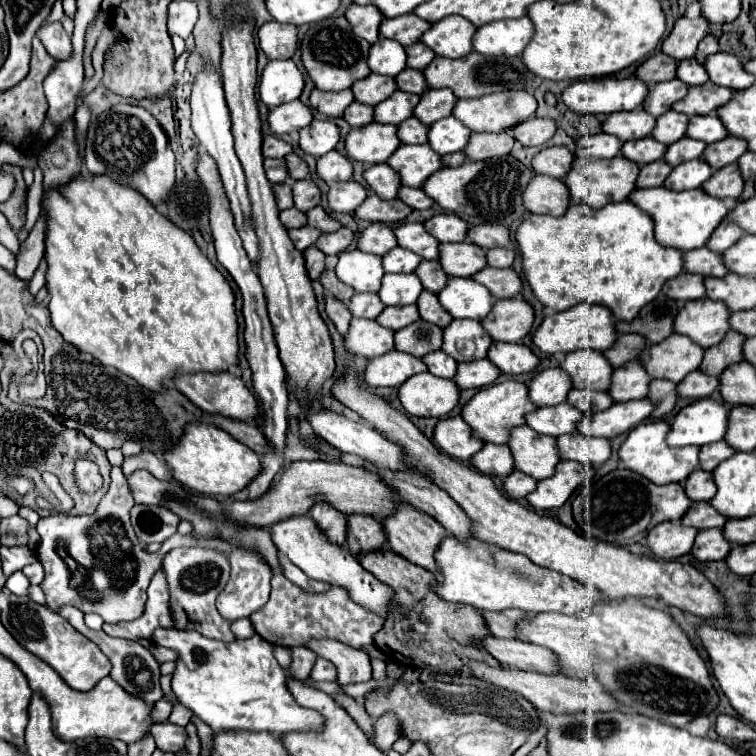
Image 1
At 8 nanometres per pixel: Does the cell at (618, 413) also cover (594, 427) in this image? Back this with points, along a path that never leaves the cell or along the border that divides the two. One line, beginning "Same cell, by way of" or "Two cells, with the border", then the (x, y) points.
Same cell, by way of (597, 425)

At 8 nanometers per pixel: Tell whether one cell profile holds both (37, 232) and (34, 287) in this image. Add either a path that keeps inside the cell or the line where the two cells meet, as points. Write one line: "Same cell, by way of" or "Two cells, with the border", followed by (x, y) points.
Two cells, with the border (28, 283), (33, 279), (33, 276), (35, 275), (35, 272), (37, 271), (39, 264), (44, 259)

